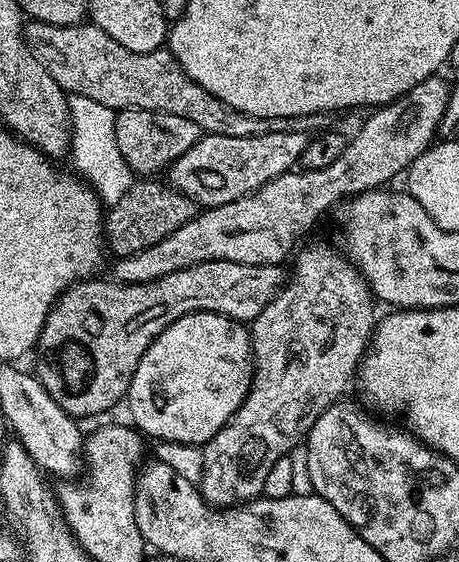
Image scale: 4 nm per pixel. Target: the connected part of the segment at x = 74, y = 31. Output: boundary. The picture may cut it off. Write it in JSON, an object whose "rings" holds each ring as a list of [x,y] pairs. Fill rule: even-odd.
{"rings":[[[30,20],[25,23],[24,33],[32,53],[46,65],[52,80],[56,80],[56,84],[60,84],[60,88],[66,91],[67,95],[88,96],[88,100],[96,100],[96,104],[104,104],[115,112],[120,110],[168,112],[176,116],[184,116],[184,120],[192,120],[192,124],[199,126],[205,133],[220,136],[264,136],[268,132],[288,132],[289,130],[307,135],[309,132],[321,131],[327,125],[328,118],[324,114],[305,114],[295,118],[261,118],[236,112],[228,104],[212,96],[208,88],[200,88],[200,84],[196,84],[196,80],[192,80],[188,72],[180,68],[176,56],[172,56],[169,48],[153,50],[147,54],[132,52],[129,48],[124,48],[124,44],[116,44],[116,40],[108,36],[108,32],[104,32],[93,24],[57,26]]]}

